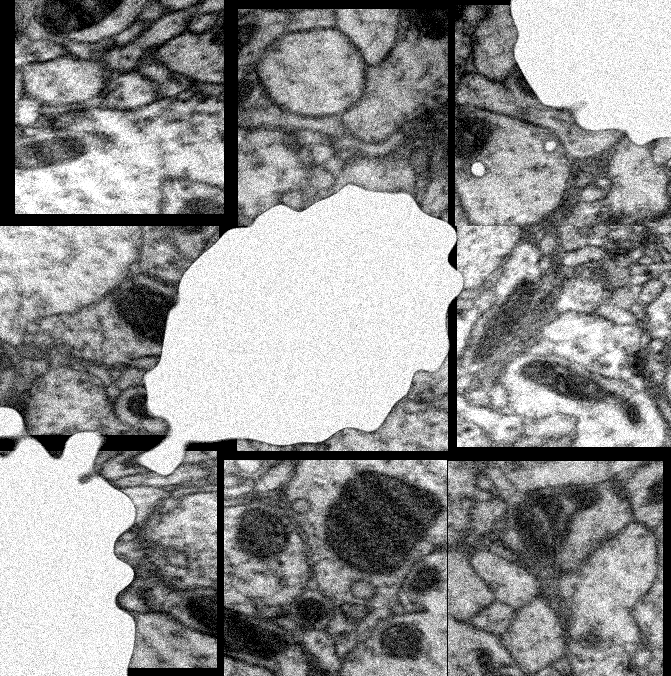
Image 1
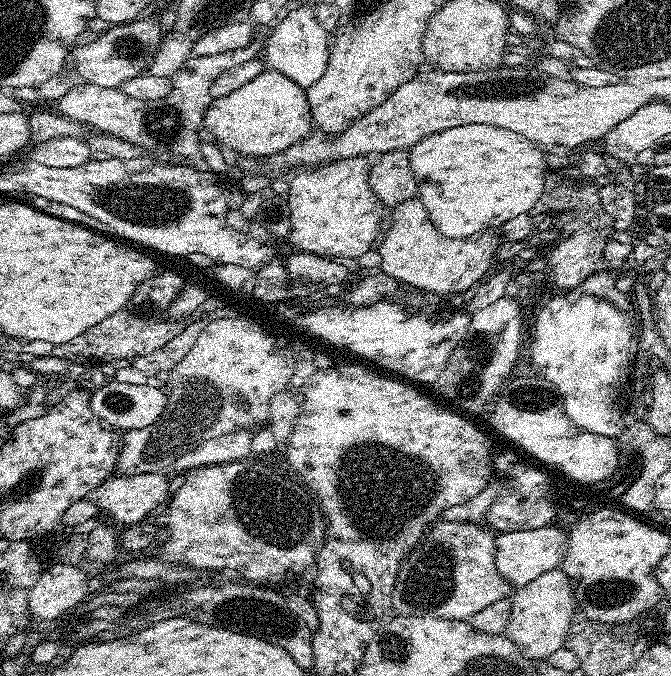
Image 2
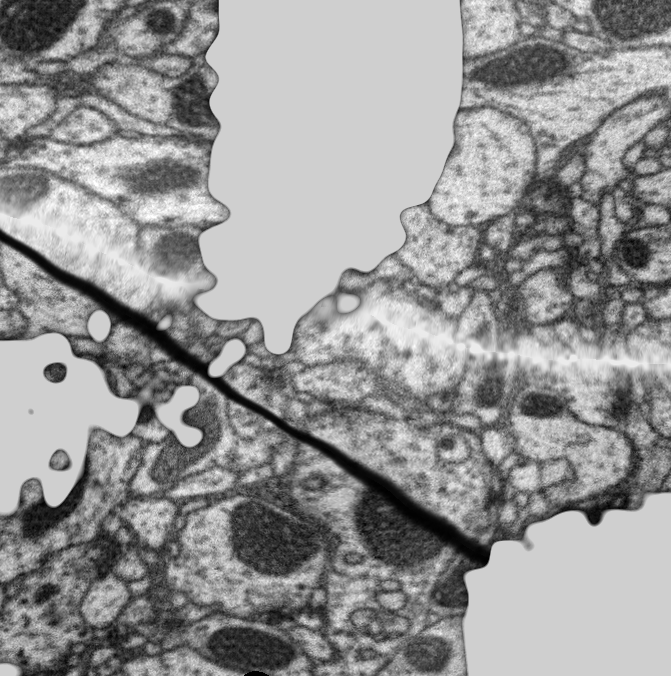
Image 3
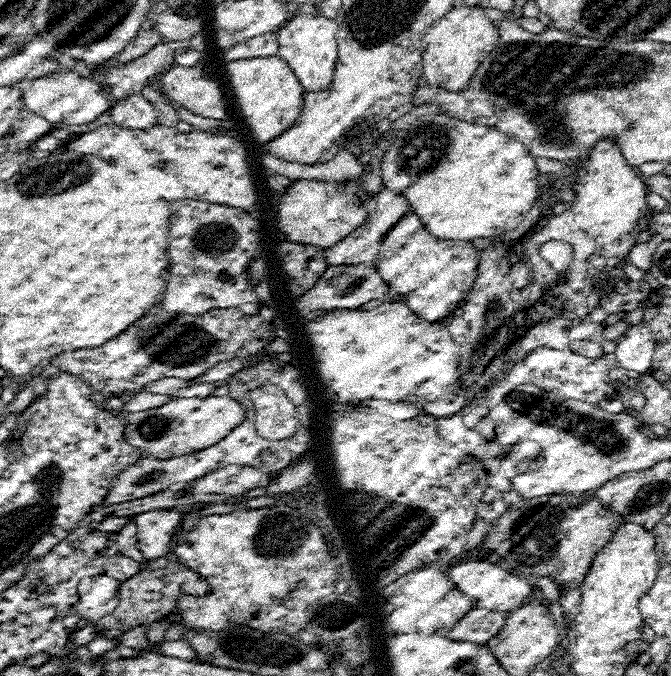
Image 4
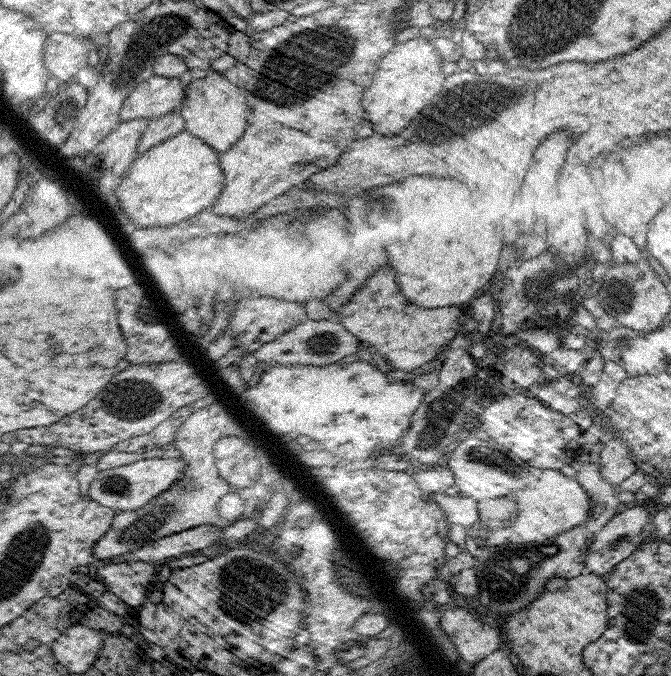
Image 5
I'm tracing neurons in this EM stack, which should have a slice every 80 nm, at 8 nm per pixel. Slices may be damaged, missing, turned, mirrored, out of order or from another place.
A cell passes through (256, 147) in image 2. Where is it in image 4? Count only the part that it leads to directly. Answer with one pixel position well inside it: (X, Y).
(250, 101)

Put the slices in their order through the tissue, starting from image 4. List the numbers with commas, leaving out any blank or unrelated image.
4, 1, 5, 3, 2

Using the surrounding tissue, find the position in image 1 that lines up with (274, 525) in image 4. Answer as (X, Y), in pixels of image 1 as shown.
(256, 525)

